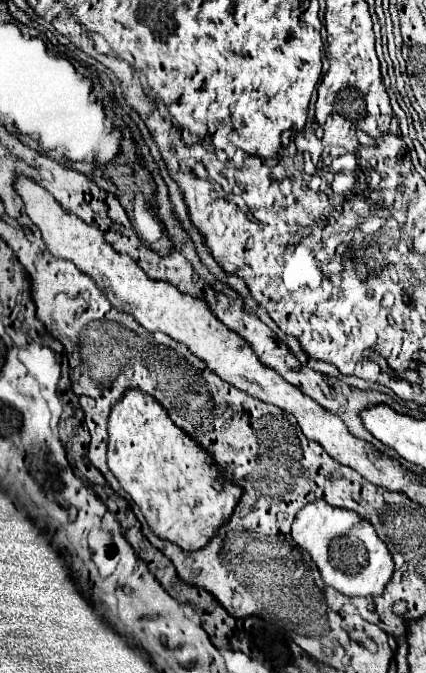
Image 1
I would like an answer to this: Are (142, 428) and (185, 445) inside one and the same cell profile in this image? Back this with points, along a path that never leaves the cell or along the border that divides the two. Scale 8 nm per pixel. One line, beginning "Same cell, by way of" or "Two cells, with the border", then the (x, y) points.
Same cell, by way of (159, 430), (183, 448)

